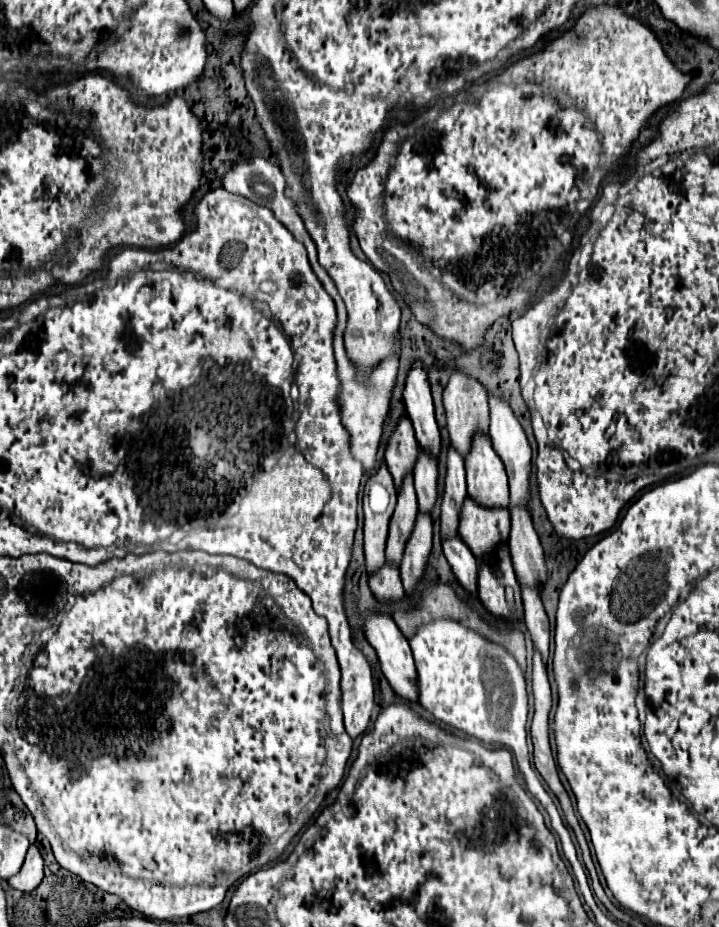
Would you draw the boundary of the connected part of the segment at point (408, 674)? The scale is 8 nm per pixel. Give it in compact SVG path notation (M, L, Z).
M362 612L362 618L364 618L364 632L366 632L366 638L368 642L374 646L374 650L378 652L378 658L380 658L380 666L382 666L382 672L386 676L386 680L390 682L392 690L408 700L408 702L418 702L418 688L416 688L416 666L414 666L414 660L412 660L412 650L408 646L408 640L404 638L404 634L400 632L400 628L396 626L396 622L386 616L386 614L370 614L370 612Z

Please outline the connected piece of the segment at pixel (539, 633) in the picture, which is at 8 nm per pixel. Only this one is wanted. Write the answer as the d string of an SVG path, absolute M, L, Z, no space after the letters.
M522 588L522 598L524 598L524 608L526 608L526 626L532 636L534 648L542 654L542 662L548 662L548 644L550 644L550 626L548 626L548 616L544 612L542 600L536 590Z

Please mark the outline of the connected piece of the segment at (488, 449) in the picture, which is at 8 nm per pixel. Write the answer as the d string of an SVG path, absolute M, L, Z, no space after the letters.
M476 434L466 456L468 496L486 508L508 506L508 478L490 438Z

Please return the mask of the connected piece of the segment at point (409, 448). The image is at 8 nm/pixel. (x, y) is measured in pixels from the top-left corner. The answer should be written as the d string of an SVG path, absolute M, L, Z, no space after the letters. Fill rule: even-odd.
M402 416L394 434L388 440L386 454L384 454L384 460L386 460L386 466L392 474L396 492L400 492L404 476L414 472L418 452L420 452L420 446L416 444L412 422L406 416Z

